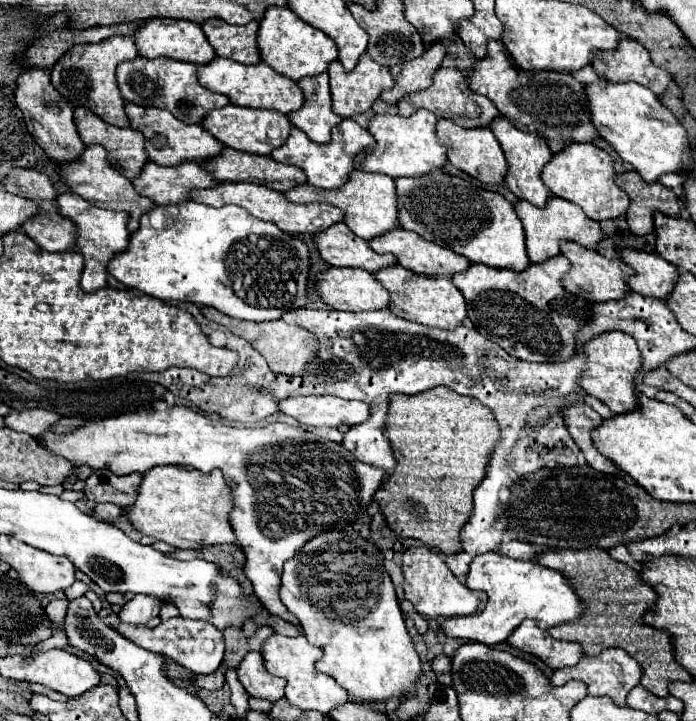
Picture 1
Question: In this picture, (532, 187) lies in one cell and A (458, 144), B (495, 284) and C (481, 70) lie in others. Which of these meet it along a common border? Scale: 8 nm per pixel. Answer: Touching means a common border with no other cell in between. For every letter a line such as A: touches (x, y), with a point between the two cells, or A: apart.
A: touches (502, 150)
B: apart
C: touches (527, 132)

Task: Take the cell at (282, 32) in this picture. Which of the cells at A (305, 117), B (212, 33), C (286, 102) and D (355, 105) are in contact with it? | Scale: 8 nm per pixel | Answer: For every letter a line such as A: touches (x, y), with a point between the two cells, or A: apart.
A: touches (311, 76)
B: touches (256, 41)
C: touches (277, 72)
D: touches (330, 63)

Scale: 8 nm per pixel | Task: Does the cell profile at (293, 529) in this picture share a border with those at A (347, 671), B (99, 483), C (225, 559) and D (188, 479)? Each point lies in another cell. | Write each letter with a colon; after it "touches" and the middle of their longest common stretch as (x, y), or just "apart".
A: touches (290, 559)
B: touches (115, 473)
C: touches (244, 567)
D: touches (206, 472)

